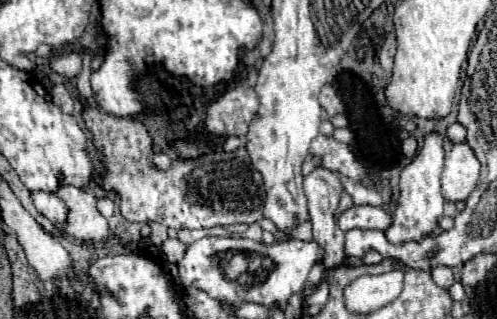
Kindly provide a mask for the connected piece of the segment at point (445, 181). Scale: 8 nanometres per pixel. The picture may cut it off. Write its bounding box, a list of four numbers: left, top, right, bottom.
[441,142,481,202]

